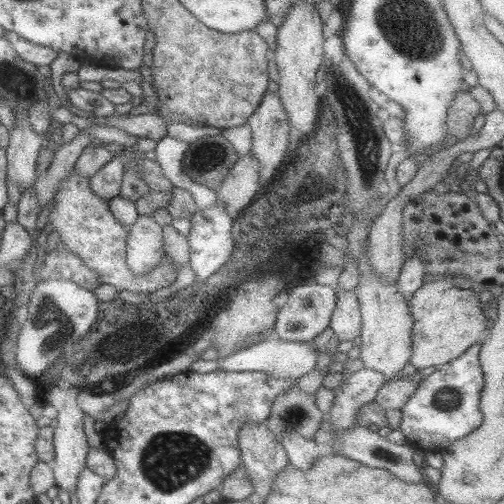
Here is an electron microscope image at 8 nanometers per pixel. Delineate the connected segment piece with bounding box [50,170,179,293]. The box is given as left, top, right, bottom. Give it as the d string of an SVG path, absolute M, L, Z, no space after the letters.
M72 170L57 187L55 198L52 200L56 203L52 205L50 211L50 226L52 232L58 232L60 243L63 243L72 254L78 254L84 260L84 264L98 274L102 285L112 284L120 291L151 293L174 284L179 270L176 263L166 254L162 255L160 263L148 273L144 275L132 273L132 269L126 263L128 227L122 225L110 211L109 200L101 199L92 191L89 186L90 180L91 178Z

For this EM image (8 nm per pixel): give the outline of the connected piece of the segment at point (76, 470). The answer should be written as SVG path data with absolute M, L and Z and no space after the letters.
M62 381L58 386L54 386L54 388L50 388L46 392L46 404L54 406L58 411L56 429L53 429L56 456L54 457L52 467L55 482L58 487L62 488L64 492L68 492L69 495L76 493L78 477L82 470L87 468L87 454L91 448L84 432L85 412L77 402L79 392L80 390L74 384L65 384Z

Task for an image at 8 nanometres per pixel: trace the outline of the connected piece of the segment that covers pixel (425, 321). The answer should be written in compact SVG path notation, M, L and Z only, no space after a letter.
M452 276L429 278L409 299L414 318L412 356L409 360L416 369L438 367L458 358L478 342L480 333L490 327L485 306L479 293L452 284Z

